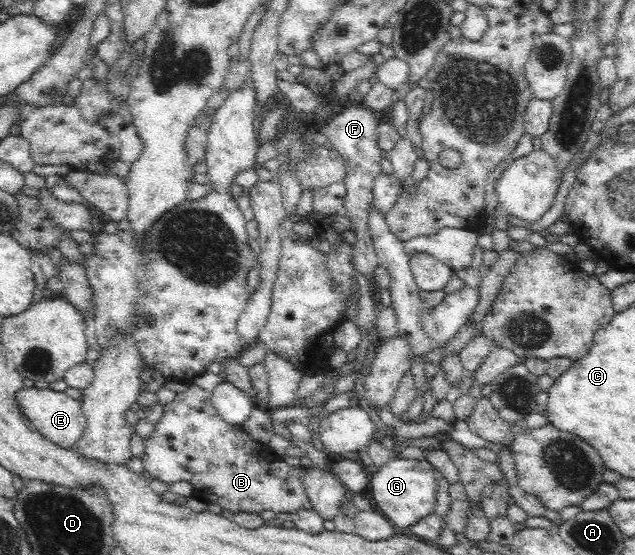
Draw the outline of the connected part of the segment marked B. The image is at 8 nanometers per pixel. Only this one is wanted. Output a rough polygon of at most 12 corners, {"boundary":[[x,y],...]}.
{"boundary":[[191,383],[144,470],[233,515],[310,510],[287,465]]}

